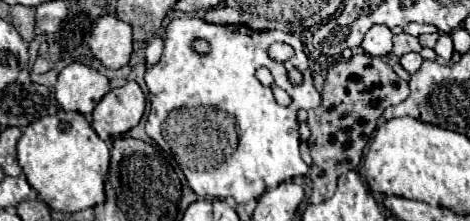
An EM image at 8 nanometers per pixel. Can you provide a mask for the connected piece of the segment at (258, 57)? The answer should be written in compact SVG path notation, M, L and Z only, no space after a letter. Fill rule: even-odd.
M179 17L173 19L163 35L163 55L159 63L145 73L145 83L149 87L148 100L151 101L151 111L145 123L147 135L165 151L171 151L179 167L183 169L189 187L199 197L215 197L225 199L233 197L237 203L247 203L251 199L259 199L265 191L275 189L279 183L293 179L297 175L305 175L309 167L299 155L299 123L297 109L299 107L317 107L321 101L321 93L313 85L309 57L305 55L303 43L285 31L269 29L269 31L253 31L247 25L213 25L199 17ZM203 39L209 45L209 53L199 55L193 49L193 41ZM273 41L285 41L295 45L295 57L285 63L275 63L269 59L267 49ZM259 67L267 67L273 75L277 87L285 89L289 95L295 95L289 107L281 107L271 87L263 87L255 75ZM289 69L299 69L303 73L303 83L293 85L287 79ZM177 109L187 109L187 115L169 117Z

